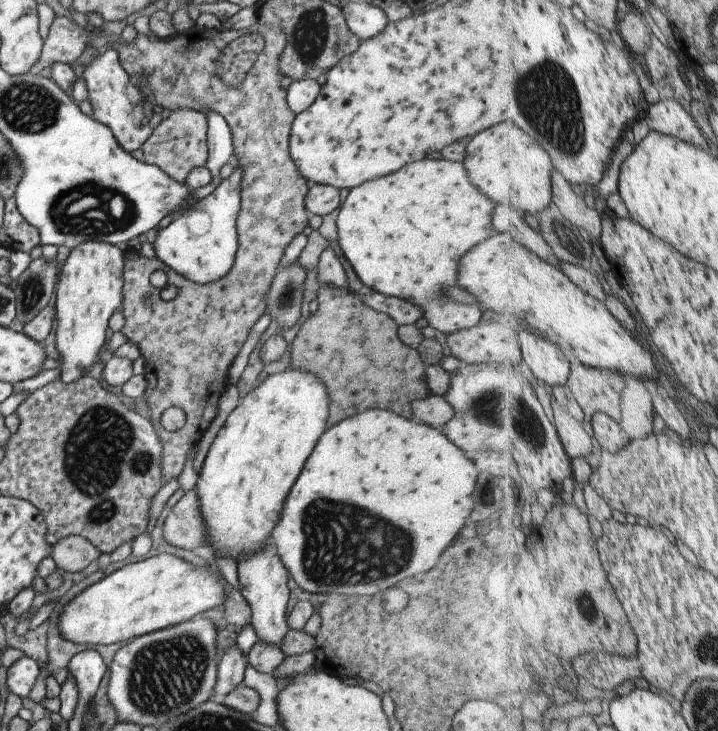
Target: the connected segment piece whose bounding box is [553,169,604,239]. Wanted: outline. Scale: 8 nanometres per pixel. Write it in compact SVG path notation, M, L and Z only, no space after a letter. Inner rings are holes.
M557 169L553 178L554 203L559 207L561 213L576 227L583 228L592 237L599 238L604 234L604 222L602 222L598 210L590 208L586 204L583 195L580 196L574 186Z

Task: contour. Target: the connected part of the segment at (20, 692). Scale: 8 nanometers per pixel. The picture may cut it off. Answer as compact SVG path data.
M27 655L18 658L8 670L6 670L6 684L12 694L22 699L29 696L39 676L39 665L36 660Z

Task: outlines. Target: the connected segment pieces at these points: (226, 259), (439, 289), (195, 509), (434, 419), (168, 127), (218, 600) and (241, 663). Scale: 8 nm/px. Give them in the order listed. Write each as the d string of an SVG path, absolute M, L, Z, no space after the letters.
M235 157L232 164L235 166L234 172L222 180L212 194L208 194L206 198L196 202L192 208L186 208L176 216L173 222L156 232L154 242L156 257L166 266L170 266L174 272L178 272L180 276L184 276L196 284L210 284L210 282L220 280L222 276L226 276L230 272L230 268L234 264L238 249L238 226L236 226L236 222L241 210L240 180L242 180L242 168L238 168L238 165L235 164Z
M425 157L406 164L398 172L362 182L360 186L350 189L344 204L339 207L336 220L338 249L364 286L384 296L410 300L422 310L422 318L426 318L443 335L462 328L474 328L483 317L487 317L486 312L481 307L454 302L448 292L456 284L456 258L495 234L490 226L495 206L490 198L472 186L462 164Z
M196 486L172 508L164 526L162 536L170 546L194 549L208 544L206 524L198 506Z
M430 394L424 399L413 399L411 411L415 420L442 431L446 422L454 416L452 406L441 396Z
M174 110L170 116L162 120L159 126L152 130L152 134L144 144L144 163L156 166L172 180L178 180L180 184L186 184L186 176L190 170L198 167L206 167L208 161L207 130L208 120L202 112L196 110Z
M174 554L126 564L55 610L57 635L89 646L115 645L186 622L224 602L226 596L214 570L220 570L216 563L206 562L196 568Z
M230 646L222 656L219 656L218 676L214 692L216 699L222 699L231 691L238 688L245 677L245 670L249 666L246 656L238 646Z

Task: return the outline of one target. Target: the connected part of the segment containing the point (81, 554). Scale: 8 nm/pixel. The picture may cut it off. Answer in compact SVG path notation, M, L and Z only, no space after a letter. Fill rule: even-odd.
M66 536L52 547L52 559L63 572L76 573L92 564L100 552L82 536Z

